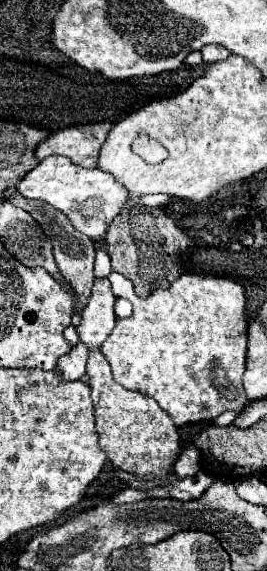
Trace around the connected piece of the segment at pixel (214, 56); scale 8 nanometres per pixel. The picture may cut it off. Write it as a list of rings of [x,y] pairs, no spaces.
[[[206,45],[202,49],[202,57],[206,63],[214,63],[214,61],[224,61],[230,55],[230,51],[222,45]]]

